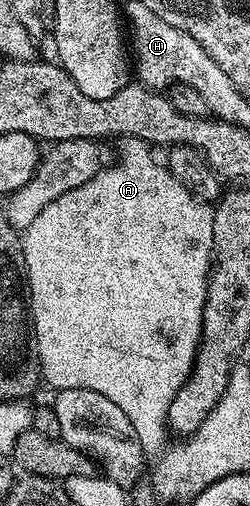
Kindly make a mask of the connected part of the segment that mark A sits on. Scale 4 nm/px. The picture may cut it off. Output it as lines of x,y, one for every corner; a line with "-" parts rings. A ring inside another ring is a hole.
134,136
124,137
117,148
117,165
106,167
91,182
83,182
83,186
75,186
75,190
67,190
51,206
43,206
39,218
31,222
23,230
21,252
25,255
24,279
27,281
27,303
31,313
31,332
35,337
37,359
41,361
41,375
44,383
50,384
53,390
63,388
82,388
95,390
95,394
103,394
110,402
115,402
127,418
131,418
131,426
135,426
135,434
146,453
153,454
165,444
165,432
169,423
169,407
179,394
179,390
189,380
193,372
193,363
197,350
201,347
201,327
203,326
203,306
207,298
209,273
213,266
213,209
212,203
193,195
189,186
169,172
161,160
153,157
154,149
146,140

